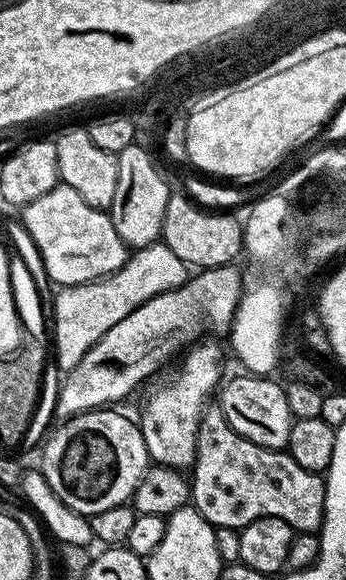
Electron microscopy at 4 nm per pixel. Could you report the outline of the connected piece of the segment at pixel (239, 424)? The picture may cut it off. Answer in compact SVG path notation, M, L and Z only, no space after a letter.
M244 375L233 377L224 382L219 389L219 408L227 419L227 423L243 439L251 439L251 443L259 443L259 447L284 450L289 443L294 418L291 407L287 407L285 385L272 381L269 375Z

